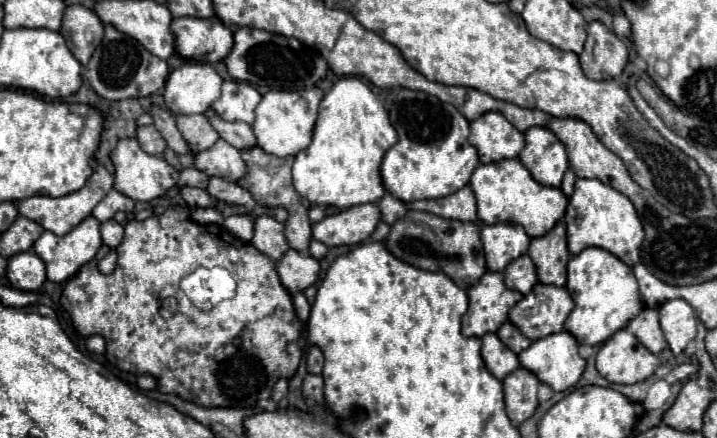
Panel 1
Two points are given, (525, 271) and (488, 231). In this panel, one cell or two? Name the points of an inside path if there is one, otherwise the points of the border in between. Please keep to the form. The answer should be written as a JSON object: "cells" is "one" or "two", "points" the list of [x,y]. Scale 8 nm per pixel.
{"cells":"two","points":[[503,272],[504,269],[512,261],[518,260],[518,257],[527,254]]}

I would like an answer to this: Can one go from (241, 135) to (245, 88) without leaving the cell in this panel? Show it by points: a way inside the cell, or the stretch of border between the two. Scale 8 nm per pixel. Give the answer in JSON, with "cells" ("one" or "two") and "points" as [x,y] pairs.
{"cells":"two","points":[[211,108],[212,111],[214,111],[215,116],[220,117],[220,119],[223,119],[224,121],[241,121],[244,123],[251,124]]}

